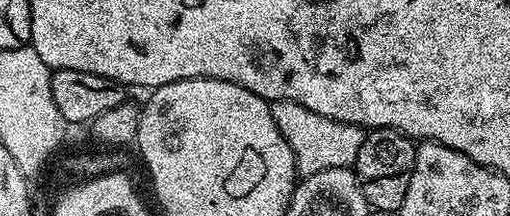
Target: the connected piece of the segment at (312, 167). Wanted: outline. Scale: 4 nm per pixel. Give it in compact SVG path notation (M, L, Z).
M277 100L271 103L271 111L281 136L285 136L289 148L293 148L295 169L300 175L306 176L334 166L354 167L357 152L361 152L364 127L345 124L329 116L309 112L309 108L305 108L300 102L289 100Z

